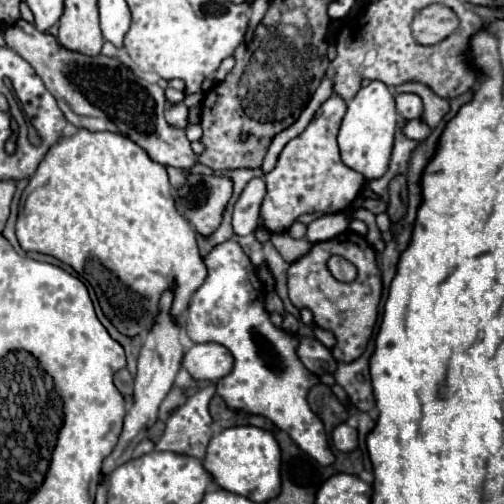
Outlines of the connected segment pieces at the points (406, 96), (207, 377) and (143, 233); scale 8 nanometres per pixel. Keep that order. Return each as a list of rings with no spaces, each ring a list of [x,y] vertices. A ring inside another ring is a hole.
[[[403,93],[403,95],[395,95],[397,101],[397,111],[401,117],[405,119],[419,119],[423,113],[423,101],[419,95],[415,93]]]
[[[219,343],[193,345],[185,357],[183,367],[197,381],[219,381],[233,369],[231,351]]]
[[[79,129],[77,135],[63,137],[49,149],[27,189],[29,195],[17,219],[19,245],[25,251],[51,255],[73,267],[77,275],[93,287],[103,315],[119,333],[135,337],[151,331],[159,315],[159,299],[173,287],[171,317],[173,321],[179,321],[191,295],[205,281],[207,269],[197,249],[195,231],[175,209],[175,199],[163,165],[151,161],[139,145],[123,135]]]

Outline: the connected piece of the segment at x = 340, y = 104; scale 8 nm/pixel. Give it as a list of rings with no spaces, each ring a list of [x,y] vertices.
[[[331,95],[317,111],[317,115],[313,117],[313,121],[307,125],[307,129],[295,137],[293,141],[289,141],[285,145],[285,149],[281,151],[281,157],[277,161],[277,167],[275,167],[271,173],[267,173],[263,179],[267,183],[267,195],[263,199],[263,205],[261,205],[261,217],[263,217],[263,223],[269,231],[275,231],[275,233],[283,233],[291,227],[291,223],[303,215],[303,213],[341,213],[341,211],[347,211],[355,197],[361,193],[363,185],[365,185],[365,177],[353,169],[349,169],[341,157],[339,157],[339,147],[337,147],[337,131],[341,127],[341,119],[347,111],[347,103],[343,101],[343,97],[339,95]]]

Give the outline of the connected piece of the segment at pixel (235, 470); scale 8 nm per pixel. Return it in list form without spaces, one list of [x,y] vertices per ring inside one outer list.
[[[253,425],[223,429],[211,437],[203,465],[221,489],[243,495],[255,503],[265,503],[281,491],[281,449],[271,431]]]

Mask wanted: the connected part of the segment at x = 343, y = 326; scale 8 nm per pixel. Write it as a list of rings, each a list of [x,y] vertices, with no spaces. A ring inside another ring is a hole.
[[[347,231],[335,239],[315,243],[309,253],[305,253],[301,259],[291,263],[289,267],[289,299],[297,309],[309,309],[313,313],[315,325],[321,329],[327,329],[335,333],[337,345],[331,349],[333,357],[341,363],[351,363],[365,351],[373,327],[377,323],[377,307],[381,301],[383,291],[383,279],[381,271],[377,267],[375,251],[365,241],[365,237]],[[331,255],[341,255],[343,259],[351,261],[357,267],[357,279],[351,283],[337,281],[331,271],[327,269],[327,261]]]

